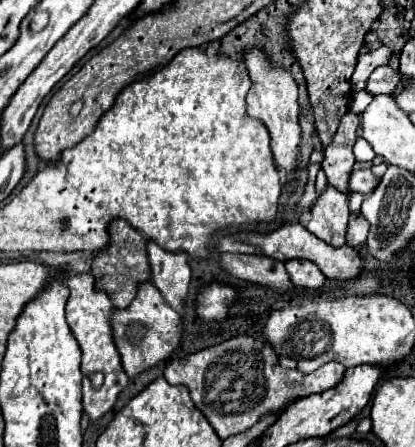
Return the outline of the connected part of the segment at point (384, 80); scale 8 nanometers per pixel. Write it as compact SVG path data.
M379 66L369 76L365 90L369 94L393 94L397 84L399 84L399 72L389 66Z

